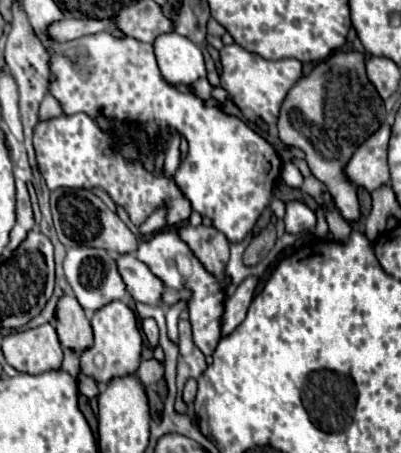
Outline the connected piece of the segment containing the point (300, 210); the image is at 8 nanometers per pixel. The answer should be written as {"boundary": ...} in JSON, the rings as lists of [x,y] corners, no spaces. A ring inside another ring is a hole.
{"boundary":[[[289,201],[287,203],[287,213],[285,213],[285,229],[287,233],[305,233],[311,231],[317,223],[315,211],[311,211],[305,203],[301,201]]]}

